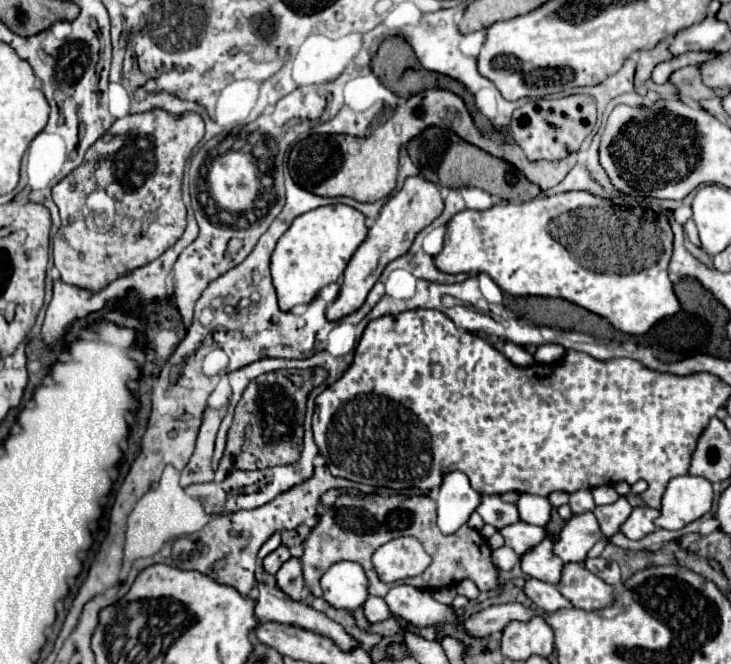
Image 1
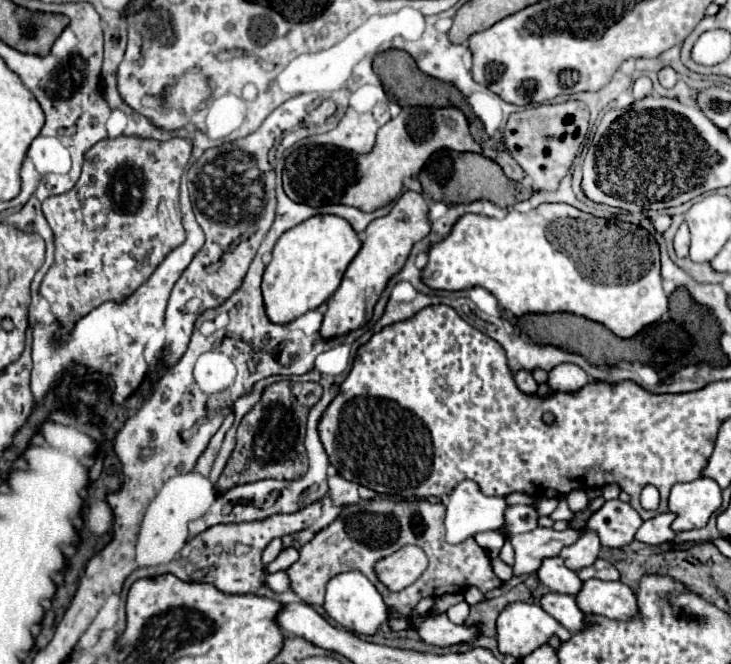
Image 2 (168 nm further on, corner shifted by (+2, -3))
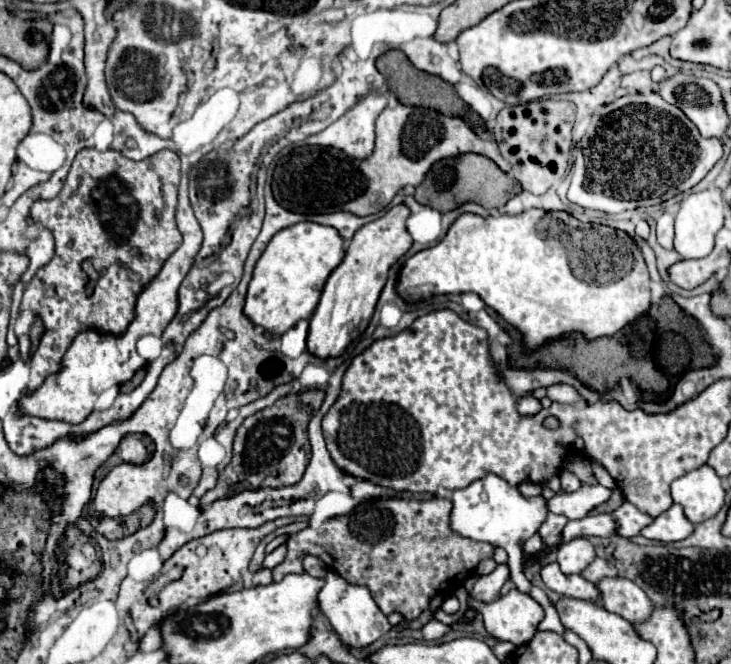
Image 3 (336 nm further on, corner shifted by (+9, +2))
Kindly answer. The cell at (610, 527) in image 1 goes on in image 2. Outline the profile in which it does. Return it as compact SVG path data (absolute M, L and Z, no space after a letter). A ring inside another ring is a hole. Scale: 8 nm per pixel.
M607 500L603 508L591 516L587 528L599 534L603 546L625 548L633 542L641 524L641 516L629 504L621 500Z

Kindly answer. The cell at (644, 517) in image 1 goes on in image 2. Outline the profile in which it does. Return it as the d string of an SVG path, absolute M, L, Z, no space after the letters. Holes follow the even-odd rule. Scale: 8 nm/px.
M667 512L667 514L659 514L659 516L643 522L643 526L635 534L635 540L653 544L653 546L673 542L673 538L677 536L677 532L671 528L673 520L675 520L675 514Z

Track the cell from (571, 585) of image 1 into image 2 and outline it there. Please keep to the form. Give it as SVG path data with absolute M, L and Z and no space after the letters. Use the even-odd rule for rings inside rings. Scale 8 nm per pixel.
M587 580L575 600L585 614L599 614L613 620L631 620L639 614L635 592L623 582Z

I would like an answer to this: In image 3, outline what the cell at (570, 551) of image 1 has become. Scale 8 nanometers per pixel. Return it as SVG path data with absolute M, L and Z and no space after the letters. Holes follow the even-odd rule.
M578 537L578 539L572 539L558 547L556 561L566 575L572 575L572 573L580 573L584 567L588 567L588 563L592 563L594 557L596 555L594 555L592 543L584 537Z

